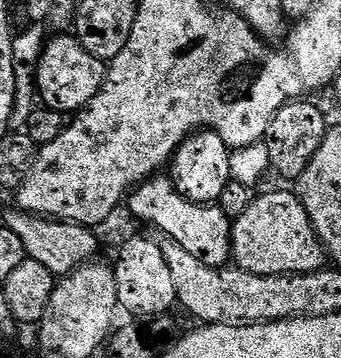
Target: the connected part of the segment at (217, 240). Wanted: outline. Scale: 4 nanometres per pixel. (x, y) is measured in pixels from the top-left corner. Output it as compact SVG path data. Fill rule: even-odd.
M157 174L138 184L128 193L129 212L145 224L154 224L168 239L174 240L191 258L199 258L203 266L224 268L231 260L231 221L220 206L196 204L177 192L172 179Z

